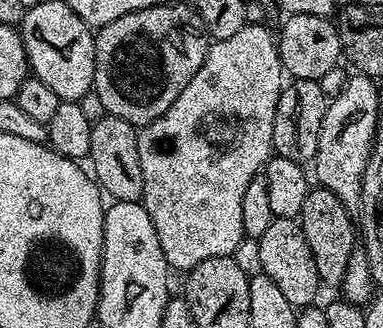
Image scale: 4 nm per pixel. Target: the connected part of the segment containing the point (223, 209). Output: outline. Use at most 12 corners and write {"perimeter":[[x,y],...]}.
{"perimeter":[[276,35],[216,38],[138,131],[172,271],[234,255],[273,157]]}

